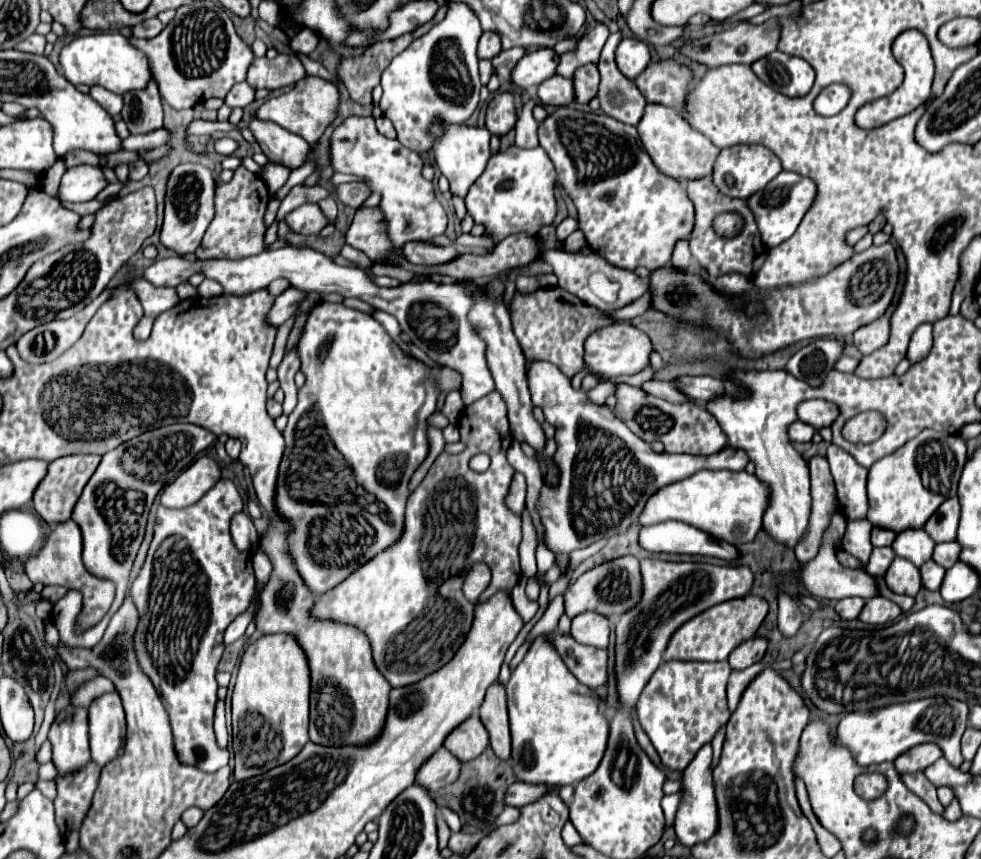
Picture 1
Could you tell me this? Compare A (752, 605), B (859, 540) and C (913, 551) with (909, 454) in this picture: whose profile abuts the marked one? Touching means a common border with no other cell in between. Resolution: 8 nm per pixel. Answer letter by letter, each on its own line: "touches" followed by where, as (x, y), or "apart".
A: apart
B: touches (869, 521)
C: touches (909, 527)

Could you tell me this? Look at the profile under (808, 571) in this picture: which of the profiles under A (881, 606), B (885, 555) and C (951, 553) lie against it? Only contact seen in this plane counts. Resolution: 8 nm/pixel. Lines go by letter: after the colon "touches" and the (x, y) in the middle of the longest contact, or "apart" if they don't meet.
A: touches (872, 597)
B: touches (871, 574)
C: apart

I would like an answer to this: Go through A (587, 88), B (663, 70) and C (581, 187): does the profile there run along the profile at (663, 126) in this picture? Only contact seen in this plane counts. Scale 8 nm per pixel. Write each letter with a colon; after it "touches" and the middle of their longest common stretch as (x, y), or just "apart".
A: apart
B: touches (664, 105)
C: touches (653, 162)

